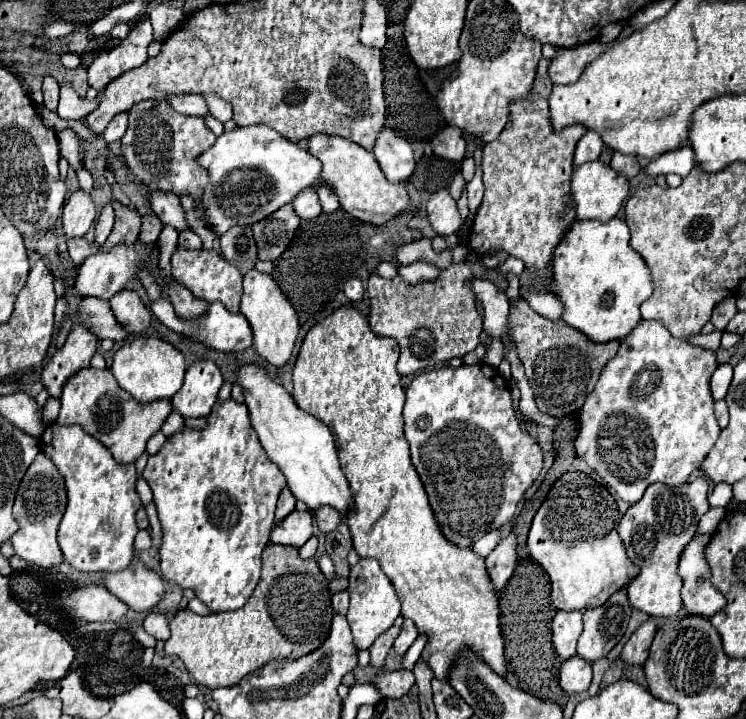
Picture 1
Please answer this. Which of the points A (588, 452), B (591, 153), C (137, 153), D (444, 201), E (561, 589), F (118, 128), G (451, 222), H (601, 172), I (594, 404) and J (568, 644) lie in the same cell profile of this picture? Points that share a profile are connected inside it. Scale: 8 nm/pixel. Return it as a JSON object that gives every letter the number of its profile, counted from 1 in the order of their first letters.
{"A":1,"B":2,"C":3,"D":4,"E":5,"F":6,"G":4,"H":7,"I":1,"J":8}

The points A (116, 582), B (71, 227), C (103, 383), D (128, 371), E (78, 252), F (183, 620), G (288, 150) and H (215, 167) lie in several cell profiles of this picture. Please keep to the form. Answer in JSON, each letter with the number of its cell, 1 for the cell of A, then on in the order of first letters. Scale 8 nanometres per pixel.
{"A":1,"B":2,"C":3,"D":4,"E":5,"F":6,"G":7,"H":7}

